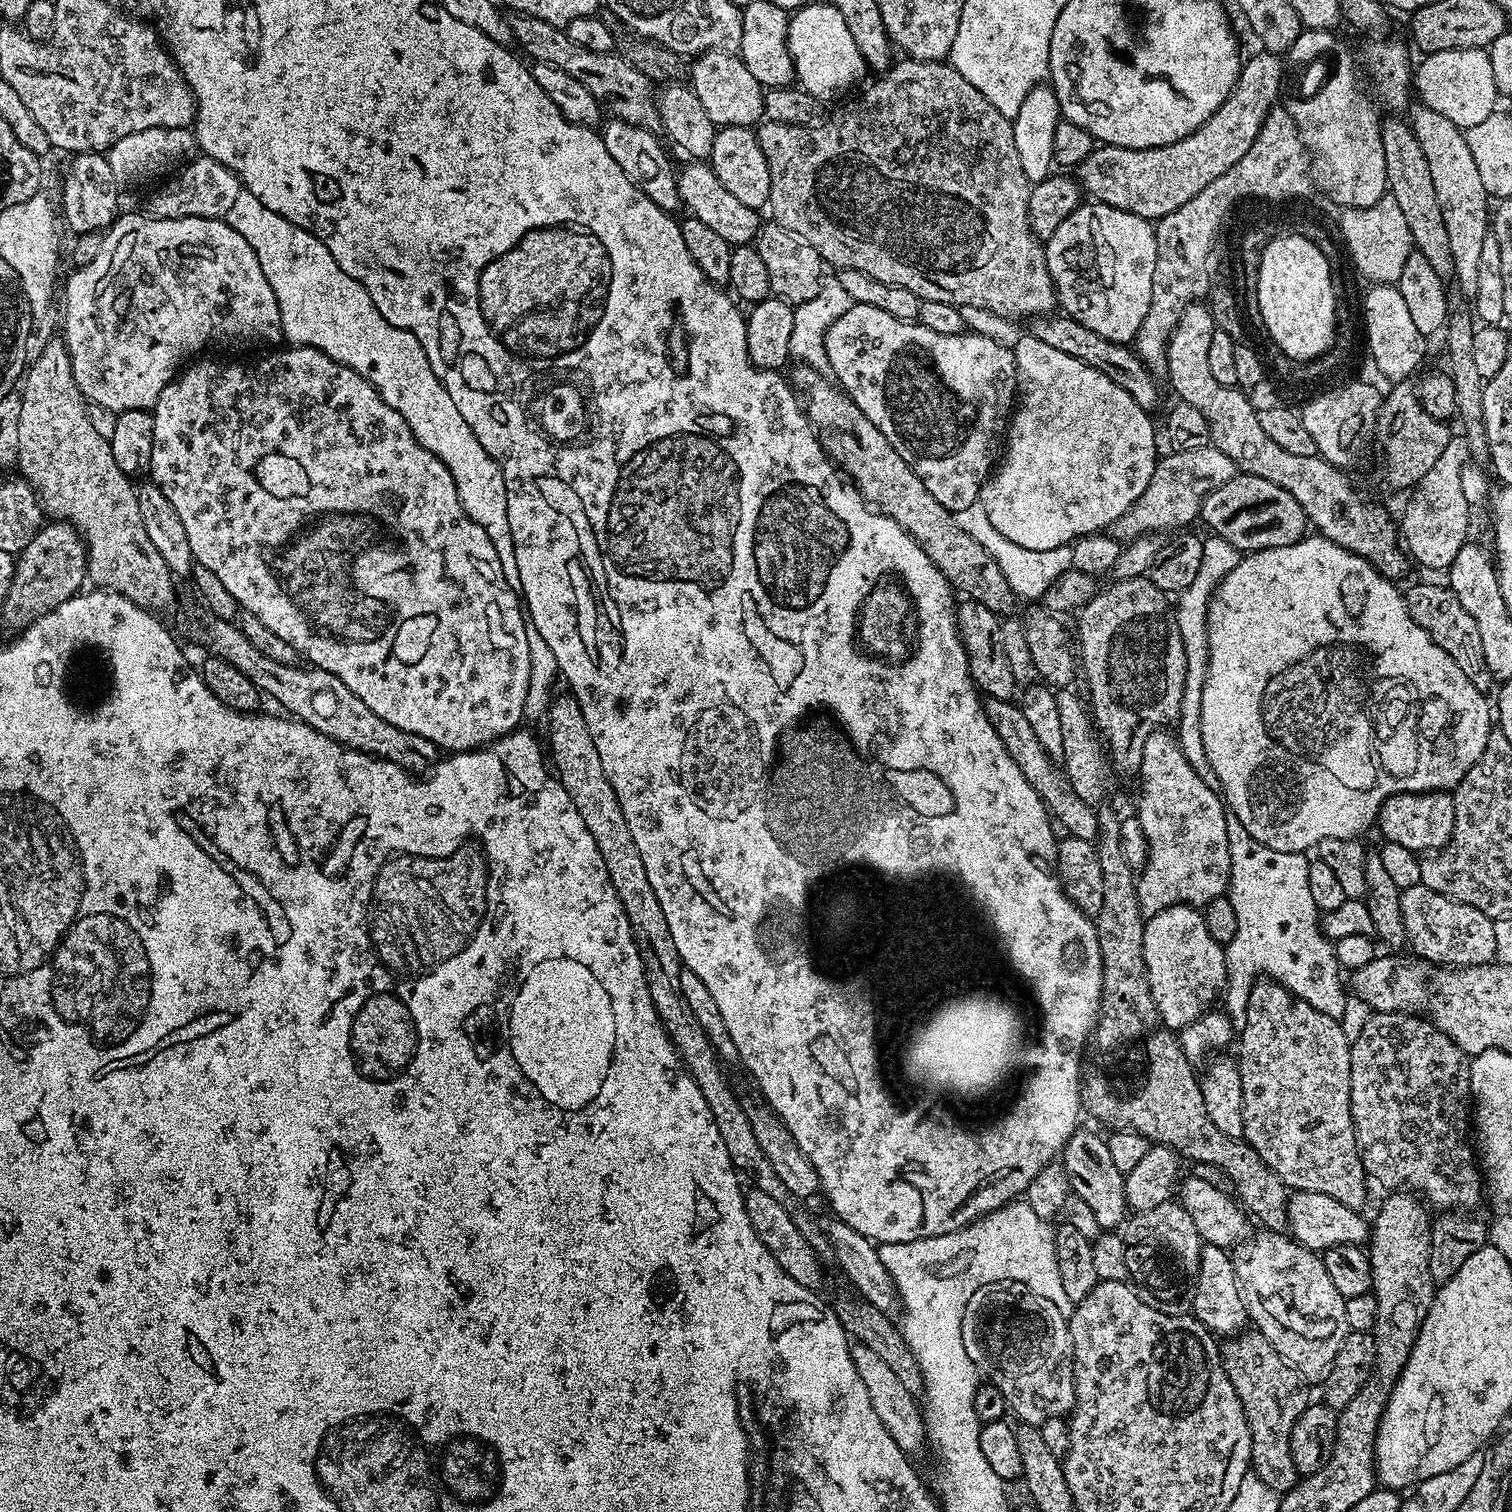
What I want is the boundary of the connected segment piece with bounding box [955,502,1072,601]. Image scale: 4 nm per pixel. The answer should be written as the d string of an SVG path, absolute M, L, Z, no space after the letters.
M979 502L966 506L966 510L955 513L958 526L978 542L994 558L998 564L998 570L1006 576L1006 582L1010 582L1010 590L1021 601L1036 600L1039 601L1046 594L1046 590L1055 584L1063 572L1072 567L1072 549L1067 544L1054 546L1054 550L1026 550L1026 546L1018 546L1018 542L1010 542L990 523L990 518L986 518L986 510Z

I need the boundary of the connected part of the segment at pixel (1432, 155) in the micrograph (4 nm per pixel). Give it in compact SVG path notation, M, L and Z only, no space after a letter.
M1419 102L1407 109L1407 123L1412 126L1418 146L1430 164L1430 179L1434 182L1434 194L1442 210L1442 222L1446 222L1446 235L1450 238L1450 254L1454 254L1452 276L1457 280L1459 291L1465 297L1475 297L1478 290L1478 262L1482 255L1482 242L1490 235L1490 197L1486 186L1482 186L1482 177L1478 175L1478 165L1474 163L1474 154L1466 146L1464 132L1450 122L1438 110Z

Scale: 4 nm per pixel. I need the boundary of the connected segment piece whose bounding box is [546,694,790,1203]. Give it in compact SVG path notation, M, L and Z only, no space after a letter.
M553 695L546 717L547 724L546 748L550 753L551 767L566 794L570 794L570 802L574 802L578 814L582 814L582 822L586 822L586 830L590 830L594 837L598 854L602 854L602 862L606 862L606 874L610 874L610 882L626 910L626 916L630 918L630 926L646 974L646 986L650 990L650 998L654 1002L660 1024L668 1031L676 1053L684 1061L684 1067L688 1069L694 1082L698 1082L698 1090L702 1090L702 1098L706 1098L706 1106L710 1106L710 1114L714 1114L718 1134L722 1134L726 1154L730 1154L730 1162L736 1167L737 1173L745 1177L748 1175L755 1188L766 1190L766 1194L770 1194L773 1199L787 1203L790 1197L786 1186L778 1174L774 1174L773 1167L754 1138L748 1108L740 1105L739 1098L728 1085L727 1074L720 1069L722 1061L712 1049L710 1038L706 1038L706 1030L702 1030L698 1018L694 1018L694 1013L690 1011L686 998L682 998L684 965L680 963L678 946L674 946L670 926L666 926L666 914L662 914L662 906L658 906L654 886L650 886L646 866L642 866L642 854L638 854L638 846L630 834L630 826L626 826L626 814L622 814L622 806L618 806L618 794L614 794L614 786L610 786L602 770L602 758L598 758L594 738L590 738L590 726L586 726L586 718L582 718L582 706L575 696Z

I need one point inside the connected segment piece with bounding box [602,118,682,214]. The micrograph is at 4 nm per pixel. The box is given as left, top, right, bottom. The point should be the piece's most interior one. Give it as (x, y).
(642, 158)

